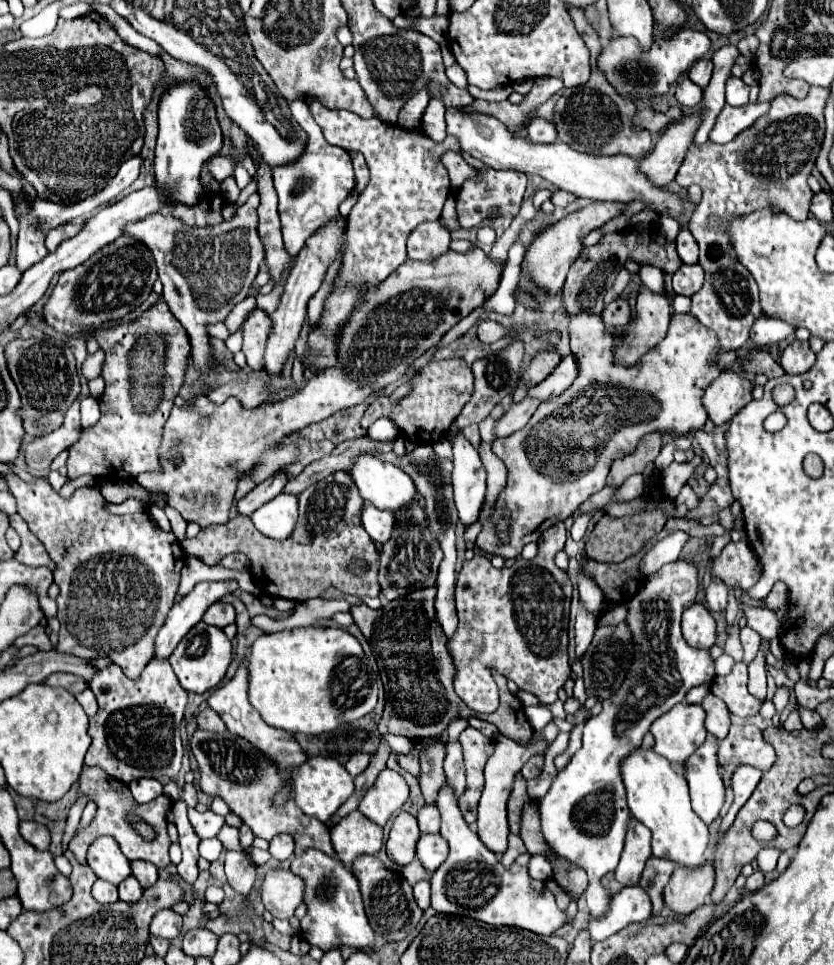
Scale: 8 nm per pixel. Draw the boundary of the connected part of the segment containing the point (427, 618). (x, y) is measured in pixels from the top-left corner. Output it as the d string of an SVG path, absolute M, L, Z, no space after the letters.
M426 587L420 591L410 593L404 599L404 607L400 607L400 599L394 599L380 607L378 611L372 611L366 605L356 605L352 607L352 617L356 627L362 631L362 635L368 639L372 653L376 657L380 677L384 683L386 691L386 707L382 713L382 719L378 723L380 733L392 733L392 735L404 735L408 739L420 739L420 737L430 737L430 735L442 735L452 719L458 717L474 717L462 699L458 699L452 683L454 683L454 663L452 657L446 649L446 635L442 627L436 621L434 615L434 587Z

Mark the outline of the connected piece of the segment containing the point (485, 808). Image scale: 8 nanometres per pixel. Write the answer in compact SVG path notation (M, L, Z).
M498 735L496 737L496 749L494 753L490 755L488 763L486 763L486 769L484 769L484 775L486 775L486 787L482 791L482 799L480 799L480 805L478 805L478 835L482 839L482 843L496 855L502 855L508 847L508 819L506 819L506 803L508 803L508 797L512 793L512 785L514 785L514 779L516 775L520 773L520 769L524 767L524 763L540 753L540 751L546 751L546 743L538 741L530 747L520 747L516 741L504 737L504 735Z

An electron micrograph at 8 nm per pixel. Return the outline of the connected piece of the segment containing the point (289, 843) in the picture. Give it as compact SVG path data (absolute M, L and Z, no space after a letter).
M276 835L270 841L270 853L278 861L286 861L294 855L294 839L290 835Z

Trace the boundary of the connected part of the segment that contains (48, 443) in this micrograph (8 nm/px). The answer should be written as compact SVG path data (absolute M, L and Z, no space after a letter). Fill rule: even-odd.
M78 401L72 403L64 417L64 425L56 431L36 437L32 443L28 443L24 457L28 467L38 467L38 471L44 471L50 467L50 463L66 449L70 449L80 439L82 427L80 427L80 405Z

